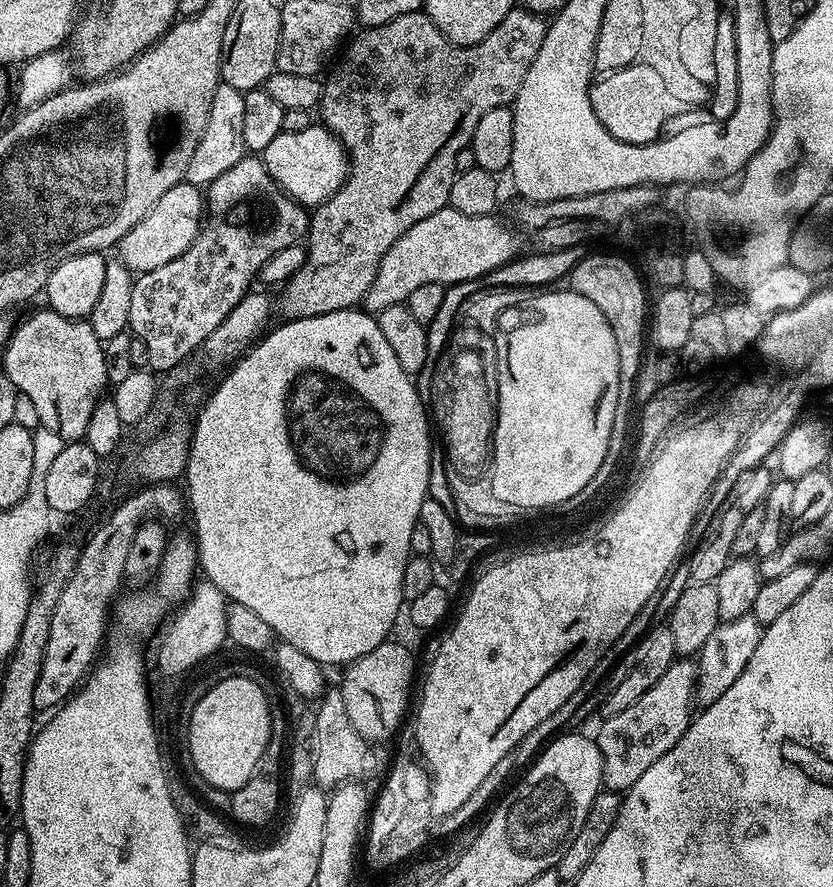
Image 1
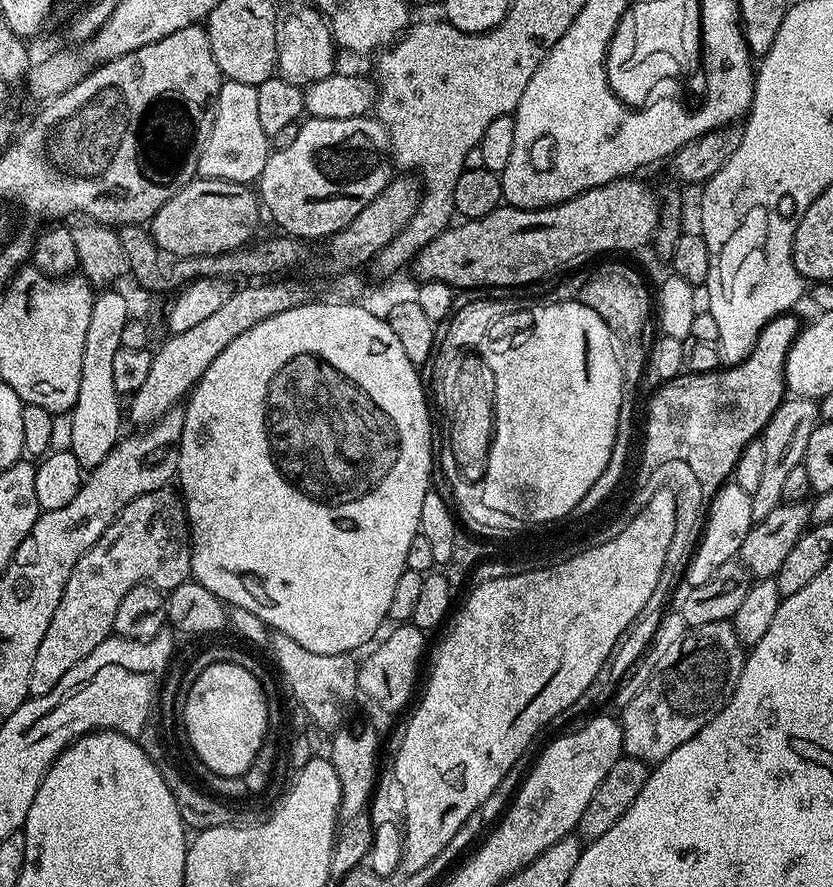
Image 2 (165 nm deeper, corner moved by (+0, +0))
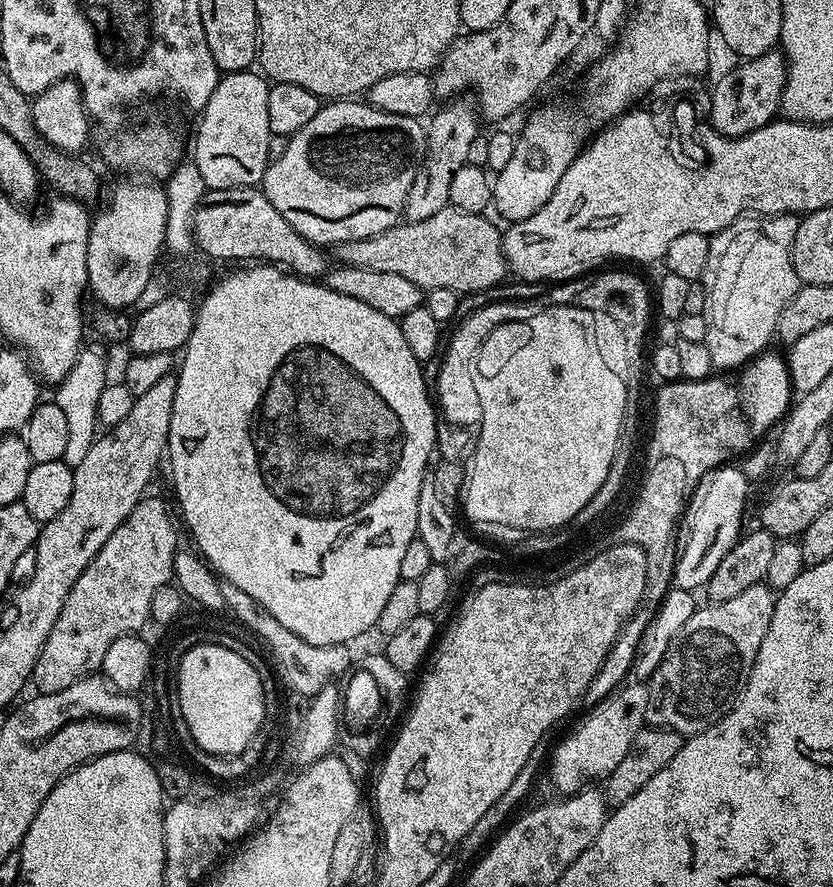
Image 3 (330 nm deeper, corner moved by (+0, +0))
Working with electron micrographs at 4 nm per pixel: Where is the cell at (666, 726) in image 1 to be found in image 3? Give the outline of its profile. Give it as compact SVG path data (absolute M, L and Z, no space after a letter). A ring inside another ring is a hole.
M761 582L750 586L750 590L742 590L742 594L729 598L727 602L708 602L705 608L704 605L697 607L696 612L690 614L686 626L682 626L670 642L658 670L654 670L651 680L647 681L646 721L651 727L668 728L687 738L696 736L720 719L722 710L733 703L738 689L750 674L754 658L758 658L758 646L762 646L762 638L766 638L770 618L774 618L776 597L777 593L767 583Z

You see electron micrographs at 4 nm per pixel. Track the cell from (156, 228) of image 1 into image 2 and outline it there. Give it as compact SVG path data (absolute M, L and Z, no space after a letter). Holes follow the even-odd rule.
M197 178L178 190L178 194L170 198L170 202L166 202L156 211L150 221L150 231L154 242L162 246L162 250L175 256L216 256L220 252L231 252L233 248L245 247L255 237L252 235L260 224L260 212L262 216L261 201L249 185Z

